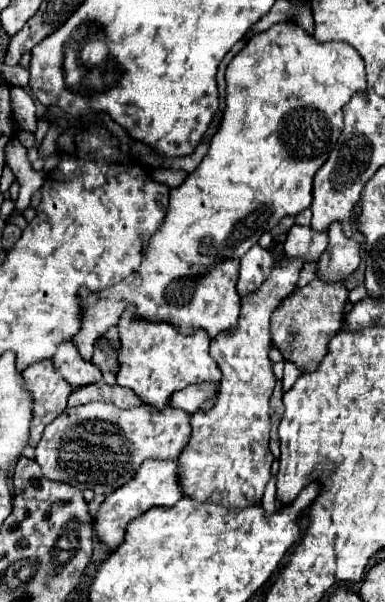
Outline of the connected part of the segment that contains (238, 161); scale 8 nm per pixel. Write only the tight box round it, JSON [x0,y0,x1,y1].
[74,21,366,359]

